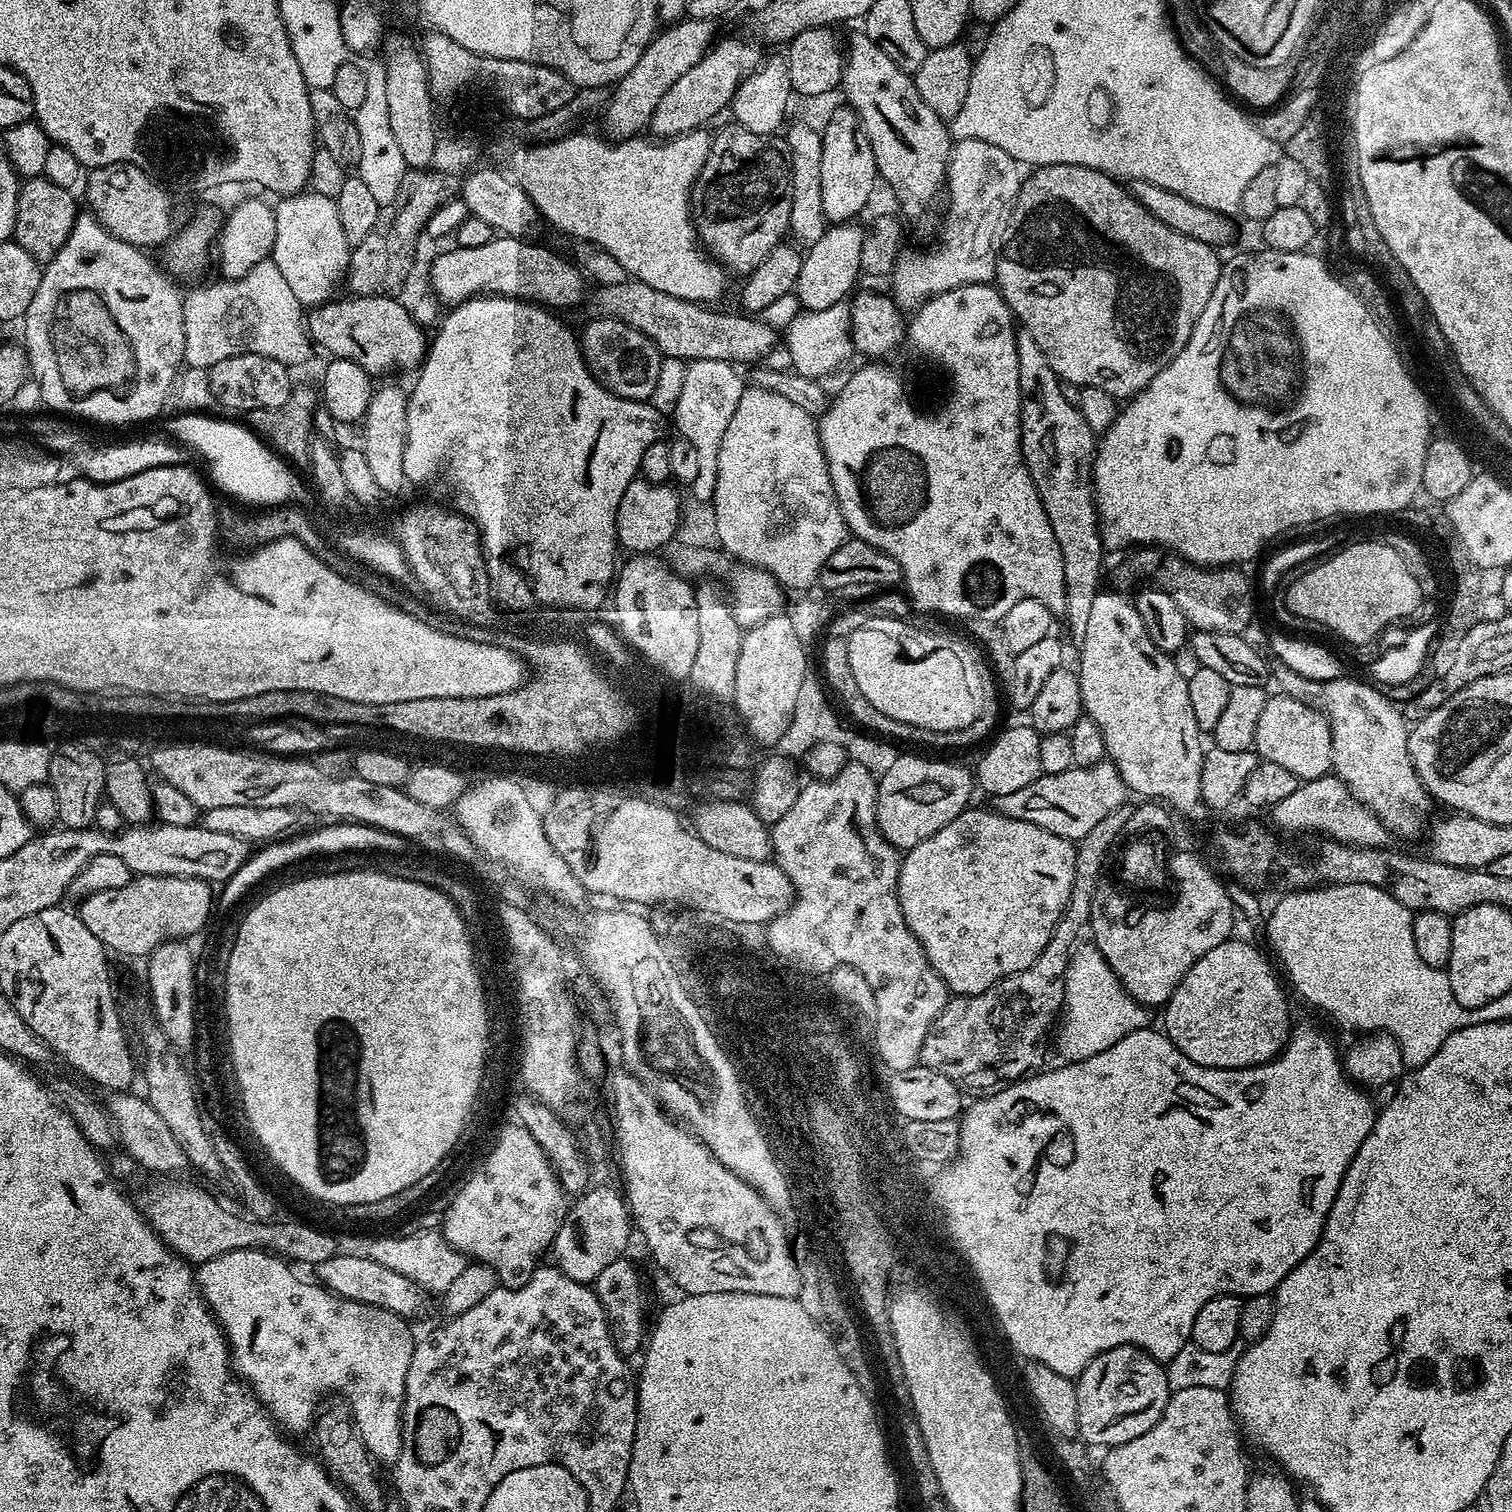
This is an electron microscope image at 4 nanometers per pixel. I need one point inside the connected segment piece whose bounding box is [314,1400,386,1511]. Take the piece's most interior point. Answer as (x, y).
(344, 1454)

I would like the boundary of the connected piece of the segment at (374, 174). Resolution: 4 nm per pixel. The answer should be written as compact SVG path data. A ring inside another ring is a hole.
M383 74L368 76L368 93L362 106L354 112L358 134L361 135L361 158L358 163L358 174L366 186L374 193L374 199L381 206L394 202L398 186L402 182L406 165L402 153L398 150L398 141L390 130L390 106L386 99L386 78Z

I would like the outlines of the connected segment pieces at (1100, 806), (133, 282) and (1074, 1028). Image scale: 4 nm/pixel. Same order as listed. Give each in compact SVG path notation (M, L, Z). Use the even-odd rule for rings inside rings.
M1105 758L1089 768L1073 766L1070 770L1062 770L1062 774L1042 774L1034 778L1034 782L1022 786L1022 790L991 797L990 804L1006 818L1018 818L1018 822L1030 822L1042 826L1042 830L1050 830L1050 834L1058 834L1058 838L1078 842L1090 834L1106 814L1124 806L1129 796L1124 779L1111 760Z
M91 214L77 215L74 226L70 230L70 238L54 254L54 258L43 265L38 294L34 294L34 302L26 310L22 318L24 324L24 340L22 347L28 353L29 369L34 370L34 380L40 387L40 400L48 408L56 412L69 412L72 416L81 416L84 420L93 420L96 424L136 424L139 420L152 420L164 404L169 403L172 383L178 369L185 363L184 343L186 334L183 333L183 306L182 292L179 292L172 283L173 277L163 267L160 268L151 260L149 253L142 248L135 248L130 242L122 242L114 234L107 232L95 216Z
M1084 942L1079 945L1068 957L1068 969L1064 971L1064 1006L1062 1009L1062 1020L1064 1025L1060 1028L1060 1037L1056 1040L1056 1048L1064 1055L1065 1061L1085 1060L1094 1054L1102 1054L1102 1050L1110 1050L1114 1042L1126 1038L1134 1030L1142 1030L1149 1027L1149 1009L1140 1004L1122 986L1122 982L1114 974L1114 970L1102 958L1102 954L1096 949L1095 944Z

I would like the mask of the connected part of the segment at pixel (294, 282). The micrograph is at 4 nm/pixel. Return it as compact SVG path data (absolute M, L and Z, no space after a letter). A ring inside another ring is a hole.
M312 191L281 197L273 209L275 245L271 259L304 306L319 306L331 299L334 288L347 275L352 249L342 231L335 199Z

